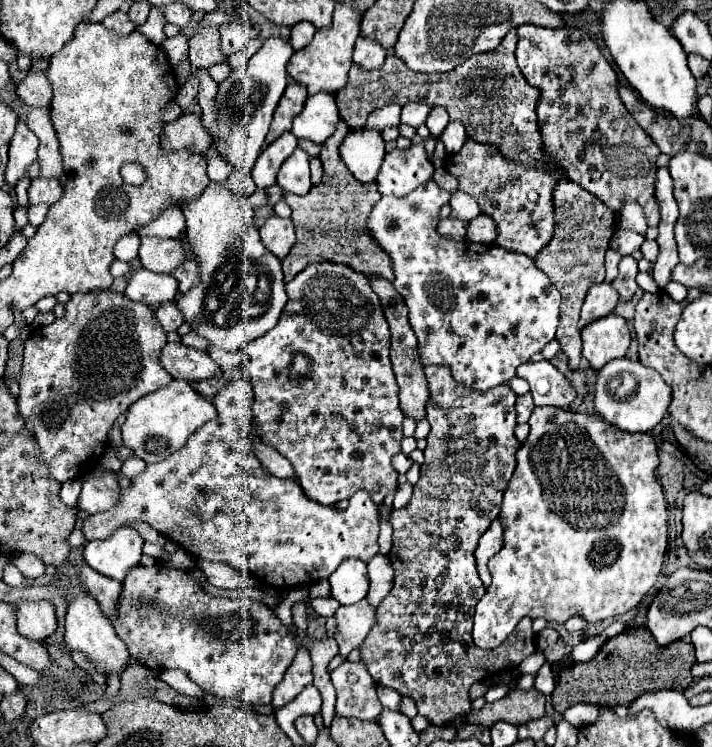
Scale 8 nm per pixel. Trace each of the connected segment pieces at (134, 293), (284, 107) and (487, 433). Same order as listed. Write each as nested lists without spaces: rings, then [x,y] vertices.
[[[146,268],[136,270],[126,286],[126,296],[130,300],[144,302],[148,306],[158,306],[174,300],[178,292],[178,282],[170,274],[150,272]]]
[[[290,82],[288,84],[288,88],[286,88],[276,112],[274,112],[274,120],[270,124],[270,132],[266,136],[266,142],[276,140],[282,132],[292,128],[292,120],[294,120],[296,114],[300,114],[306,98],[308,98],[306,86],[302,86],[298,82]]]
[[[424,366],[424,374],[430,388],[426,418],[432,426],[428,446],[424,450],[426,460],[420,466],[420,480],[414,486],[408,506],[392,510],[390,514],[394,528],[390,550],[394,586],[378,606],[378,622],[362,642],[360,654],[368,672],[380,686],[388,686],[402,696],[410,696],[418,706],[418,714],[426,716],[436,726],[444,726],[454,716],[470,710],[468,690],[474,682],[500,672],[514,672],[518,664],[536,650],[536,634],[532,632],[532,620],[524,618],[518,624],[518,642],[504,642],[490,652],[472,642],[474,608],[484,596],[484,586],[476,572],[474,548],[482,532],[486,532],[492,520],[498,518],[502,494],[516,468],[516,452],[522,446],[514,436],[516,394],[506,384],[492,388],[490,392],[472,392],[456,384],[450,370],[442,366]]]

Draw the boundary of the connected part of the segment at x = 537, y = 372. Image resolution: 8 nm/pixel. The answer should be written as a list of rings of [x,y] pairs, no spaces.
[[[548,360],[526,362],[518,368],[522,368],[524,380],[528,380],[530,384],[530,392],[534,396],[536,406],[566,408],[576,398],[576,392],[570,382]]]

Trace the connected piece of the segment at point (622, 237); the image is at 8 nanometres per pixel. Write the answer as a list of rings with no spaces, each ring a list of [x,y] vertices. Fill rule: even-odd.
[[[616,230],[616,234],[612,236],[608,248],[616,250],[622,256],[630,256],[634,250],[638,250],[644,242],[644,236],[630,232],[630,230]]]

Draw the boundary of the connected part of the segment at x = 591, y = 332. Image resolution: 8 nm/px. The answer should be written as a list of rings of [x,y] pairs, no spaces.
[[[608,314],[582,330],[582,356],[592,370],[602,368],[606,362],[624,358],[630,346],[630,330],[626,320],[616,314]]]

